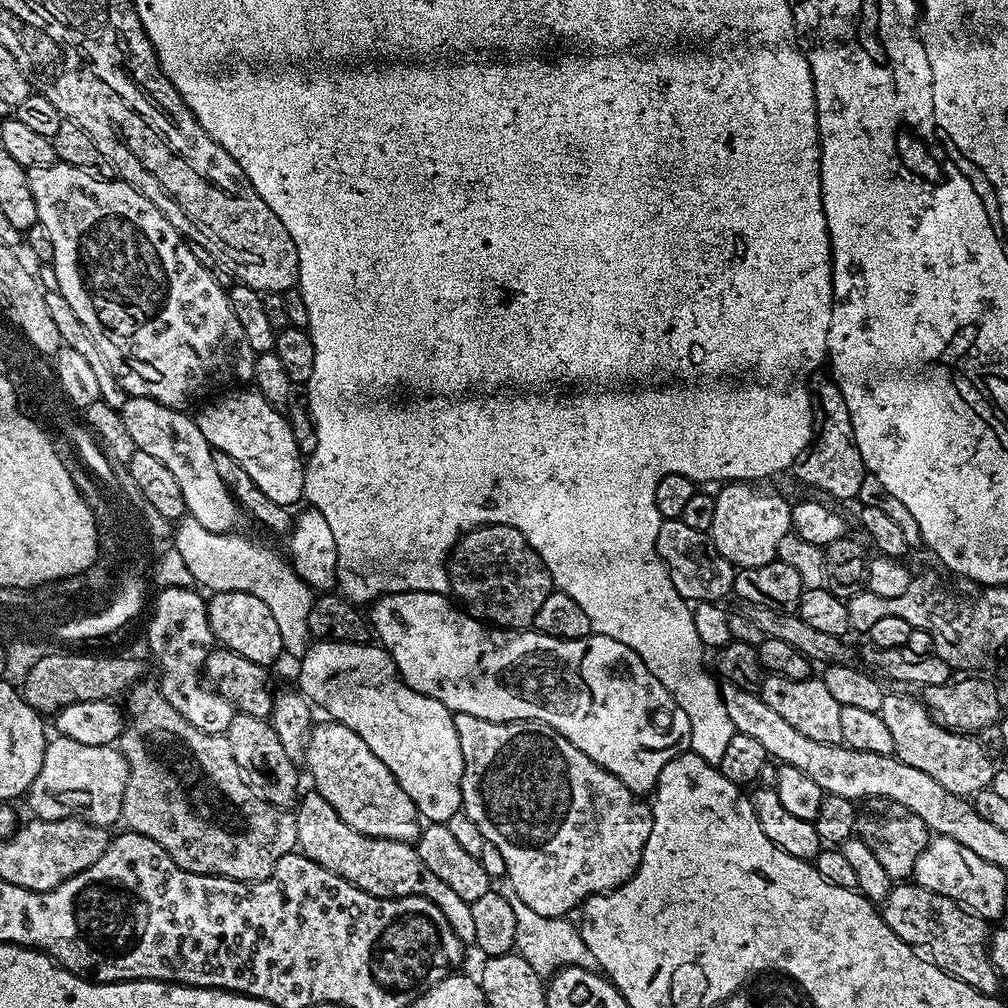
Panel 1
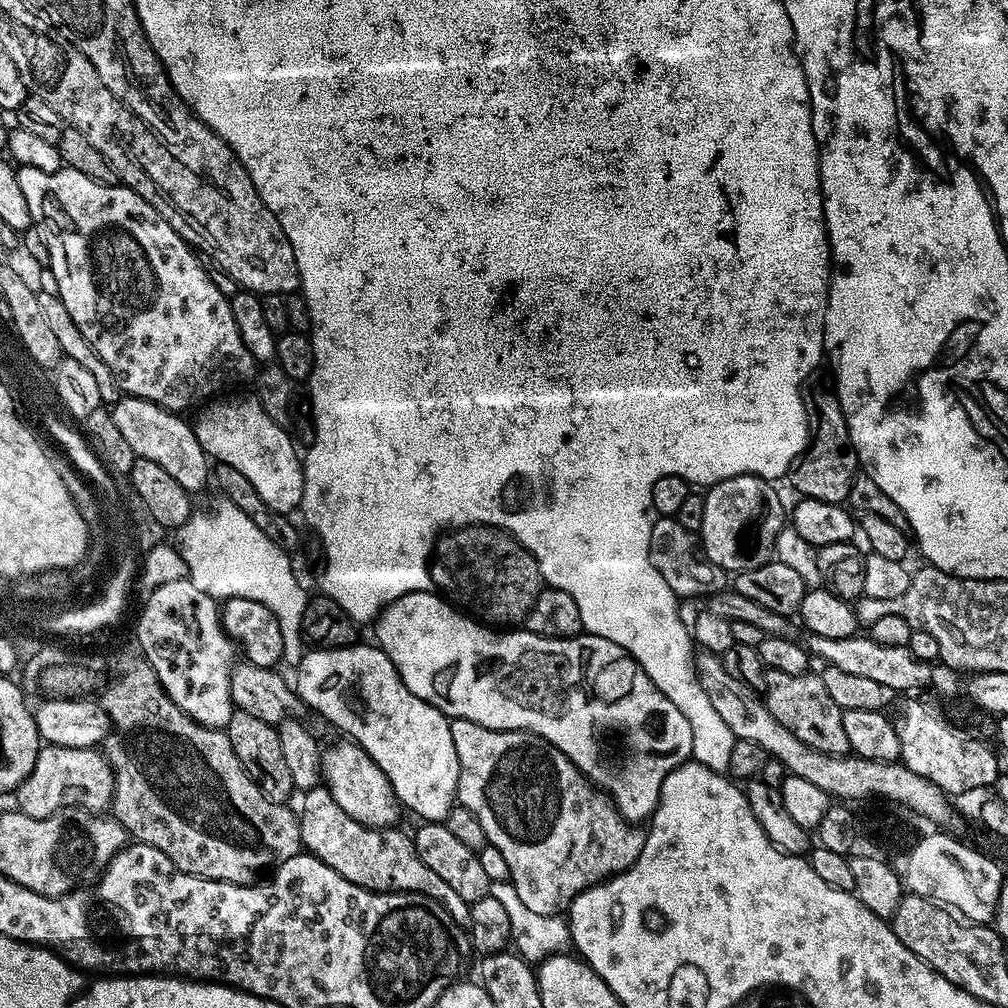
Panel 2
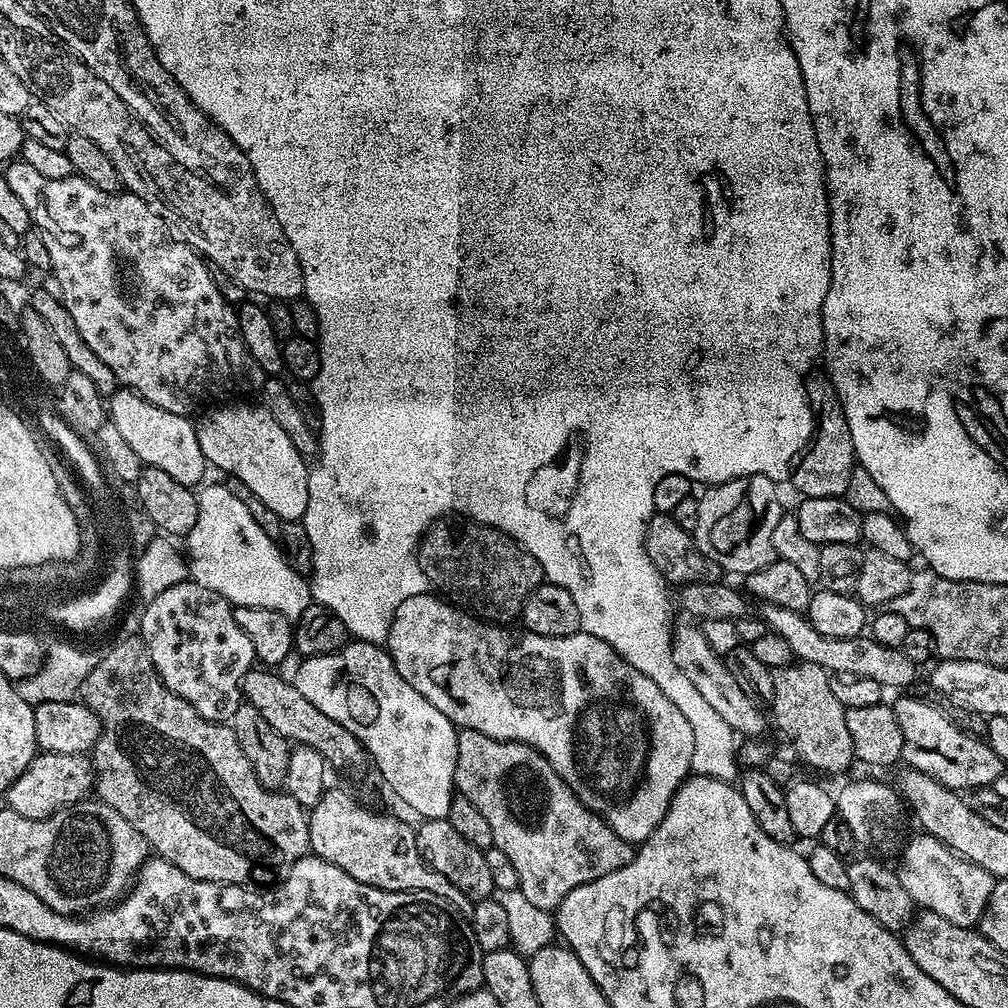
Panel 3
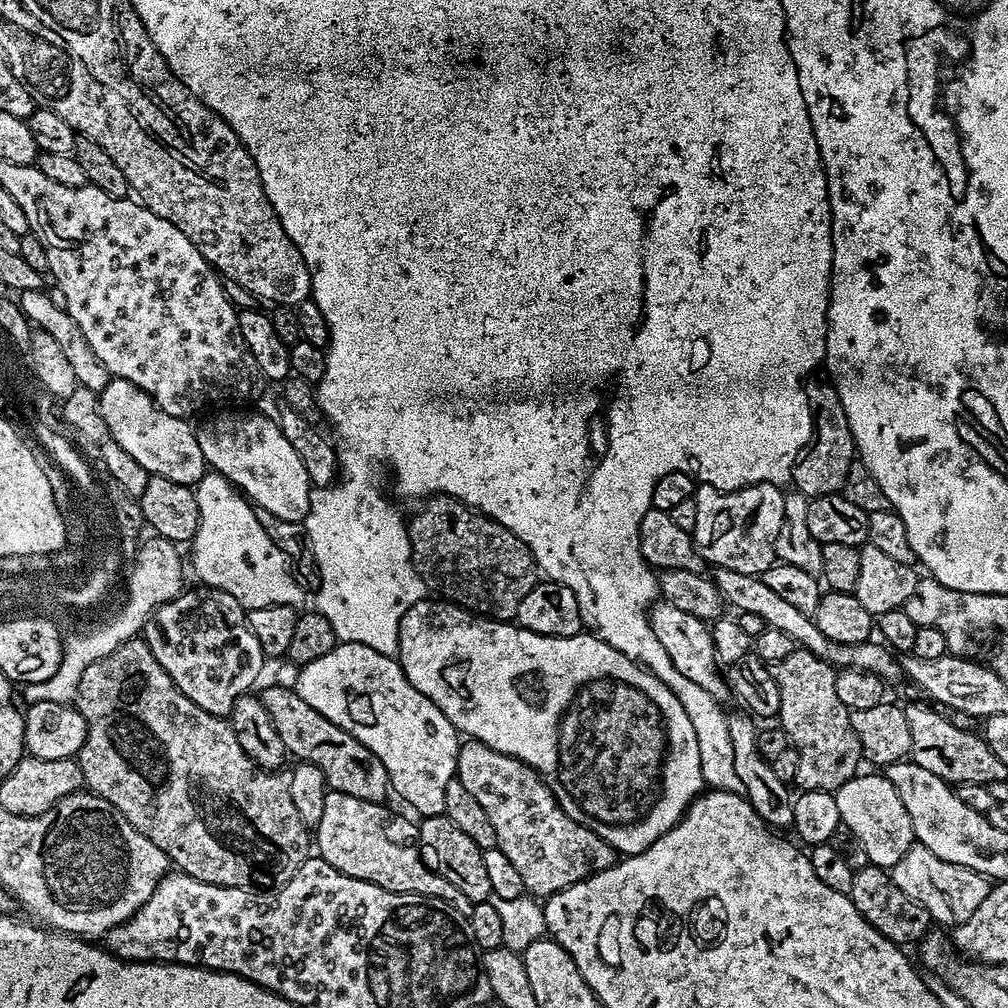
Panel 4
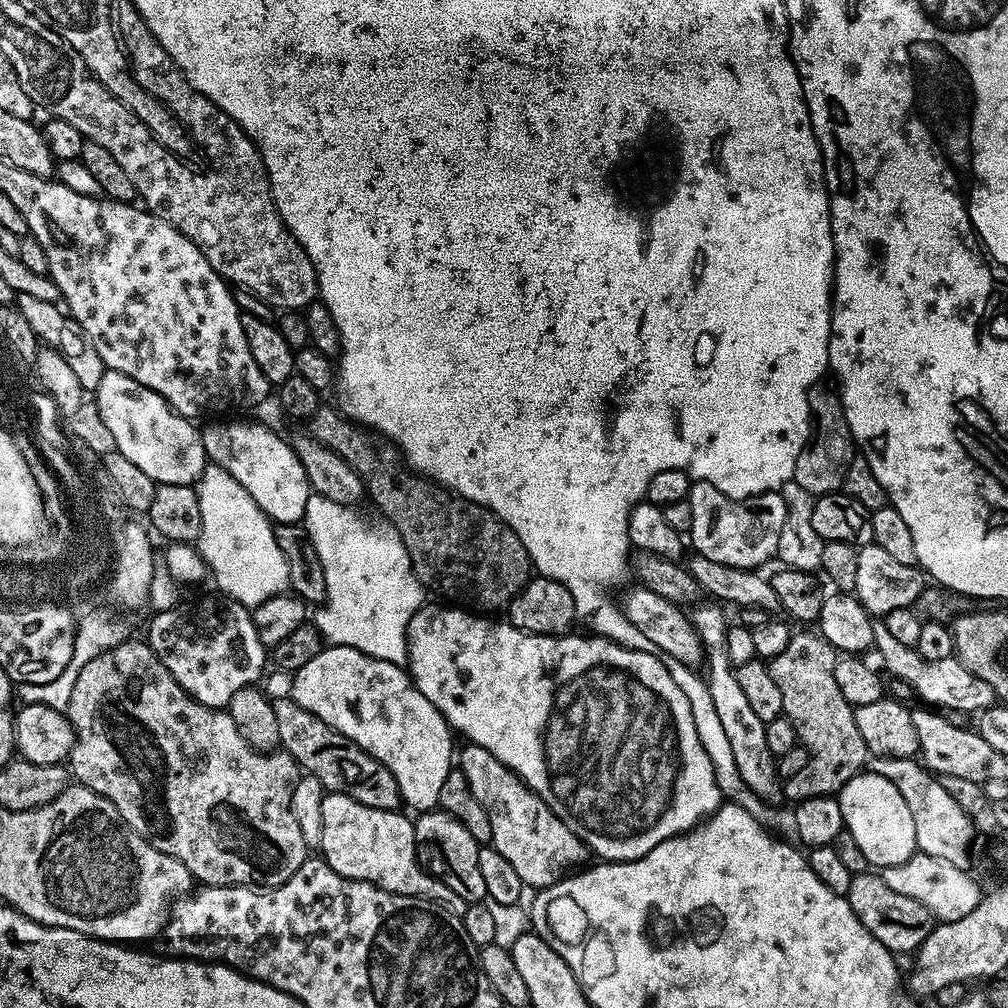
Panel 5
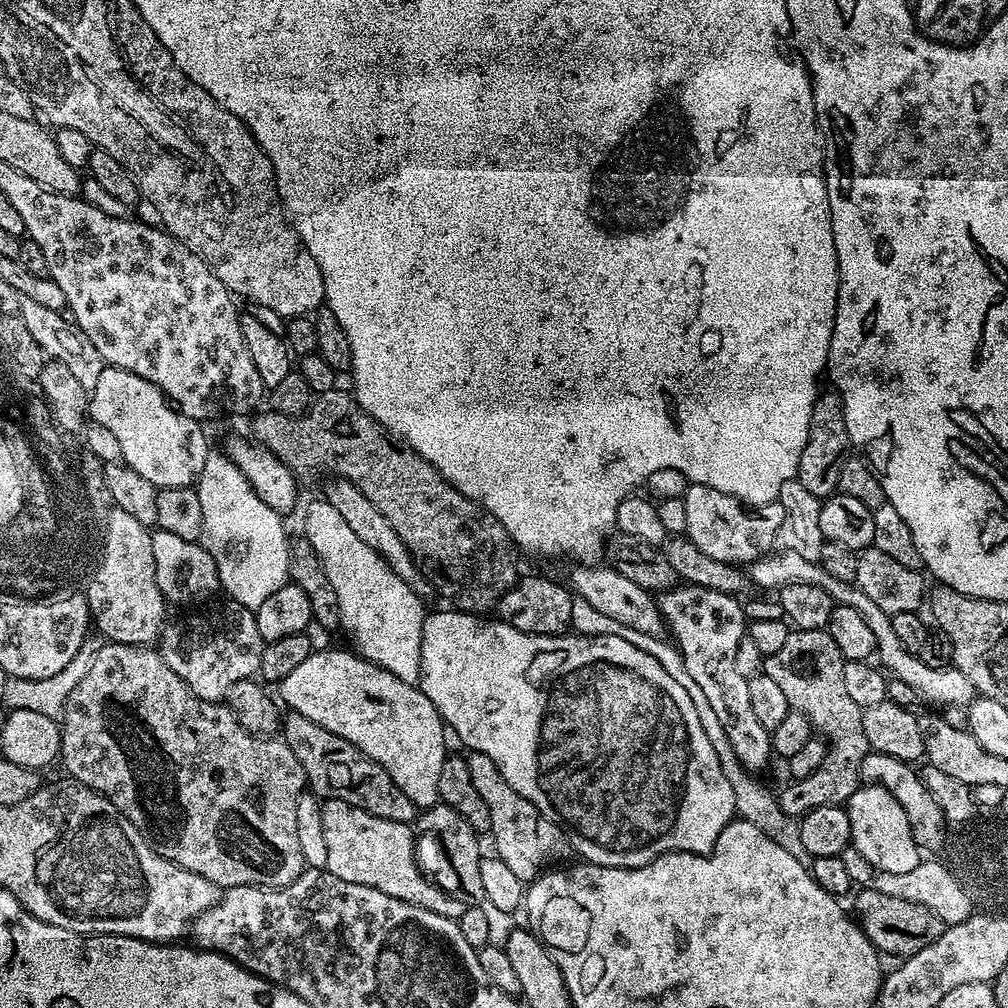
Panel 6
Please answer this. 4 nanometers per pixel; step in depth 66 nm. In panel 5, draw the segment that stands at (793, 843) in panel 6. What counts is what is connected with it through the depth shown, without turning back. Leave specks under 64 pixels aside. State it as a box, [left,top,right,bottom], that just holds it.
[682,675,795,837]

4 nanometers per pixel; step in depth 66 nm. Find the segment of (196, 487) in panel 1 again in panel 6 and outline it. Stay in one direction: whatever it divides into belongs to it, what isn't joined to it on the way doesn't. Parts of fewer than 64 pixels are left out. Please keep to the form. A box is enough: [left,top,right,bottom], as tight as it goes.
[90,366,210,490]

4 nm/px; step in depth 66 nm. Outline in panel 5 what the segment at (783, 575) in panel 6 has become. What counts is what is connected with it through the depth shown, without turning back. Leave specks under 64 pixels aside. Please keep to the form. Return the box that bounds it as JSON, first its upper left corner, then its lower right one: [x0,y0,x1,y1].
[872,619,997,714]

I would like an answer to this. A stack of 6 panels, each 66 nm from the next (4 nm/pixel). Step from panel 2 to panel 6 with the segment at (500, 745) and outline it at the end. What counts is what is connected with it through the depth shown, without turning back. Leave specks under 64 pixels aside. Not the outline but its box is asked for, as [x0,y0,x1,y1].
[466,751,558,882]

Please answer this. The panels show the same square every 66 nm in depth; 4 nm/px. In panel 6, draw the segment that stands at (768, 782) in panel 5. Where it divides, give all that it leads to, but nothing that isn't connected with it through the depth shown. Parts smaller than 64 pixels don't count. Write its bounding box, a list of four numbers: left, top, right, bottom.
[658,583,773,774]

